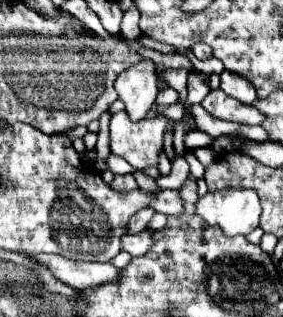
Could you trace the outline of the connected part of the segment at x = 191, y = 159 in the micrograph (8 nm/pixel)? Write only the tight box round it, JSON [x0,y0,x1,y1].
[185,150,205,180]

